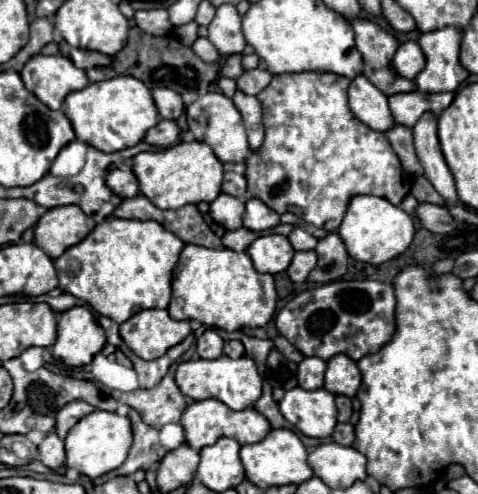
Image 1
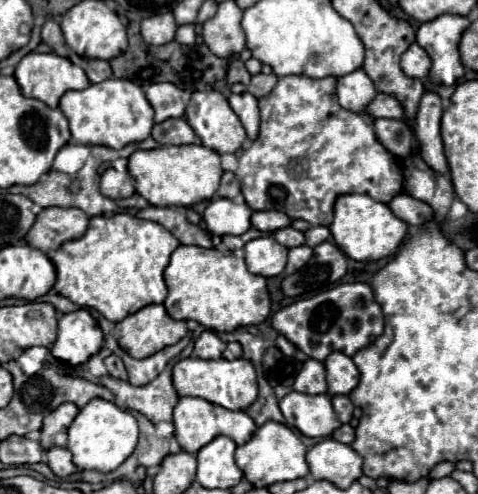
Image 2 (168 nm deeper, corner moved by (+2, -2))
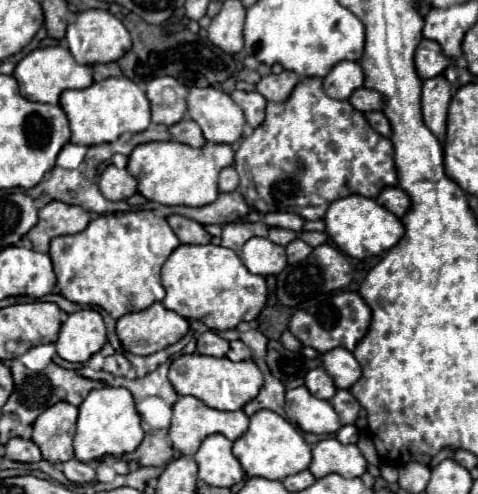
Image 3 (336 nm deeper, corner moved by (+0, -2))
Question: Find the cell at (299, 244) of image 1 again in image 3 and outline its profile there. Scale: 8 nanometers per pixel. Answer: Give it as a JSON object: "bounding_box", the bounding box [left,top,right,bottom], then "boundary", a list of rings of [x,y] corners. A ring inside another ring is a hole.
{"bounding_box":[268,229,298,245],"boundary":[[[270,229],[270,235],[268,235],[268,239],[274,241],[276,245],[288,245],[296,237],[298,237],[298,233],[290,231],[290,229]]]}

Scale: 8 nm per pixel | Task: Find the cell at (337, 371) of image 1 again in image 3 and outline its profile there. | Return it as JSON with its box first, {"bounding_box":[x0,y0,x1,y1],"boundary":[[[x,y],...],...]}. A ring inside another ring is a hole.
{"bounding_box":[322,347,360,389],"boundary":[[[336,347],[328,351],[322,357],[322,361],[324,361],[324,369],[328,371],[328,375],[332,377],[338,389],[350,389],[360,379],[360,365],[354,359],[354,355],[344,347]]]}

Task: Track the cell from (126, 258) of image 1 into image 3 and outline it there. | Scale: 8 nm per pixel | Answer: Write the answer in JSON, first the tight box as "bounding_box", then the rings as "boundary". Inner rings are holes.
{"bounding_box":[50,209,180,319],"boundary":[[[138,209],[138,211],[128,211],[128,213],[112,213],[112,215],[94,217],[84,231],[76,235],[64,235],[64,237],[52,239],[50,259],[54,263],[54,273],[58,277],[60,295],[80,305],[102,307],[114,319],[120,319],[126,313],[142,311],[150,307],[152,303],[164,299],[166,293],[160,281],[160,269],[178,245],[180,241],[164,217],[156,217],[152,211]]]}

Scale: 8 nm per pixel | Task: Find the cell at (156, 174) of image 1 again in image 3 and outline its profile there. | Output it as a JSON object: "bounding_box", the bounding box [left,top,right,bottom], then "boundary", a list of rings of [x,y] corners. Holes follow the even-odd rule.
{"bounding_box":[128,141,234,207],"boundary":[[[154,141],[138,145],[128,161],[128,171],[138,181],[138,191],[156,203],[162,205],[188,205],[202,207],[208,205],[220,195],[218,191],[218,175],[224,167],[234,163],[234,153],[230,145],[222,143],[206,143],[204,147],[188,147],[176,141]]]}

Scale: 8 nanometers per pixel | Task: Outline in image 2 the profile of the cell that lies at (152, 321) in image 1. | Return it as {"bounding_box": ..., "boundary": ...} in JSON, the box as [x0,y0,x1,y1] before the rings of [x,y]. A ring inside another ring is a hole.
{"bounding_box":[114,305,186,359],"boundary":[[[146,305],[116,323],[114,337],[132,357],[144,359],[178,343],[186,335],[186,321],[172,319],[164,305]]]}

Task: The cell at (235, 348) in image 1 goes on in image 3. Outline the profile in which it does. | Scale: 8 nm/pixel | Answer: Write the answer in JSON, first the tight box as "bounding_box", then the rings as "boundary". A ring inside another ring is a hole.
{"bounding_box":[226,341,252,361],"boundary":[[[232,341],[232,343],[230,343],[230,351],[226,353],[226,357],[228,357],[230,361],[244,361],[244,359],[250,359],[252,353],[250,353],[248,345],[244,345],[242,341]]]}

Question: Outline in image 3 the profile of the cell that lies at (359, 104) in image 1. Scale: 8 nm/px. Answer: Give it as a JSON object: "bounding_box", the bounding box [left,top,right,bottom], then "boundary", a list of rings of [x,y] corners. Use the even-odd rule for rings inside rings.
{"bounding_box":[324,61,364,99],"boundary":[[[342,61],[324,77],[324,91],[334,99],[350,99],[352,91],[362,85],[364,69],[356,61]]]}

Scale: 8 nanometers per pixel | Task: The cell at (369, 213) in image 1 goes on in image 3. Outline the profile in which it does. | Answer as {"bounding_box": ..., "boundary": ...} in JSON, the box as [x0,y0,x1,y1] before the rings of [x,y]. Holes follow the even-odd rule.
{"bounding_box":[324,195,404,259],"boundary":[[[348,195],[348,197],[336,199],[328,207],[324,215],[324,223],[326,223],[326,233],[336,243],[336,247],[356,259],[384,253],[392,249],[404,235],[404,225],[394,213],[378,205],[374,199],[368,199],[362,195]]]}

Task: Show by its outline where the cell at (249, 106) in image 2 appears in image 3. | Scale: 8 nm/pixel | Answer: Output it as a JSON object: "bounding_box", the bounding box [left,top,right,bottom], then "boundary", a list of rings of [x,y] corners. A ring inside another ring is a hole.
{"bounding_box":[232,91,266,127],"boundary":[[[234,91],[232,93],[232,99],[240,105],[240,109],[244,111],[244,117],[246,117],[246,123],[250,127],[258,127],[262,121],[264,121],[264,111],[266,111],[266,99],[252,91],[252,93],[246,93],[246,91]]]}

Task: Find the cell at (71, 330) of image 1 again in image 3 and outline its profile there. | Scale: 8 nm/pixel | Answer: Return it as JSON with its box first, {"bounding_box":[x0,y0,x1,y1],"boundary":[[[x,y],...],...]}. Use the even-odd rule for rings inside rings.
{"bounding_box":[56,309,106,363],"boundary":[[[82,309],[70,313],[62,323],[56,351],[62,359],[72,363],[84,363],[106,343],[106,325],[98,311]]]}

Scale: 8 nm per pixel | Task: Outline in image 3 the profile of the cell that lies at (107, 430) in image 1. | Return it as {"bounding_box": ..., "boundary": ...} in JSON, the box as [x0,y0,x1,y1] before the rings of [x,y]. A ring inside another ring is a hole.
{"bounding_box":[74,387,144,463],"boundary":[[[102,387],[88,393],[88,397],[78,407],[78,429],[74,435],[74,453],[82,463],[98,463],[108,455],[122,457],[124,453],[136,451],[142,443],[144,431],[140,427],[140,415],[136,411],[134,399],[128,389],[122,387]]]}

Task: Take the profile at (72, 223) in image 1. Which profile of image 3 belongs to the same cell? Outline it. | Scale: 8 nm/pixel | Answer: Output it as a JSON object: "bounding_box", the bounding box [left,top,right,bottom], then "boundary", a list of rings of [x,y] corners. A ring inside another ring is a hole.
{"bounding_box":[28,201,92,253],"boundary":[[[52,201],[38,213],[38,223],[28,233],[32,249],[48,253],[48,245],[54,237],[74,235],[86,229],[92,215],[78,205],[68,205],[62,201]]]}

